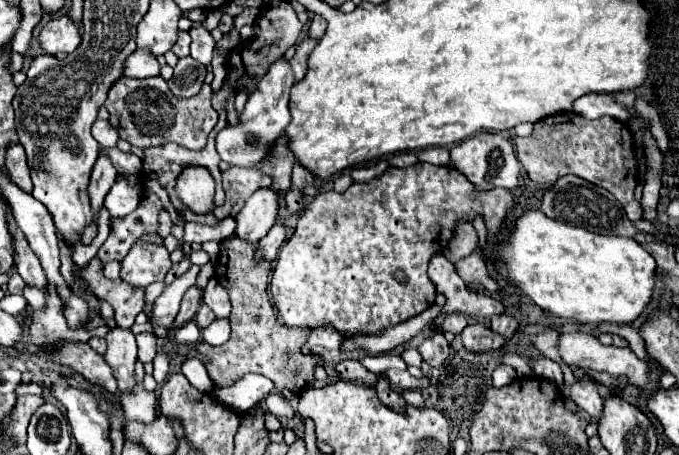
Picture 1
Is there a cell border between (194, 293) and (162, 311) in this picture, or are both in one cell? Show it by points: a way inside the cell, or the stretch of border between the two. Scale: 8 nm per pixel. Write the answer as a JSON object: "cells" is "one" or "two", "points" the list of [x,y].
{"cells":"two","points":[[172,330],[172,325],[175,323],[176,317],[178,316],[181,307],[181,302],[184,298],[184,295],[186,294],[186,291],[196,284]]}

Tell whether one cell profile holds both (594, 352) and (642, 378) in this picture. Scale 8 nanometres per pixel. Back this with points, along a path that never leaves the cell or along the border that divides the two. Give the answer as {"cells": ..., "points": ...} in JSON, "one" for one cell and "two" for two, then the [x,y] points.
{"cells":"one","points":[[638,369]]}

